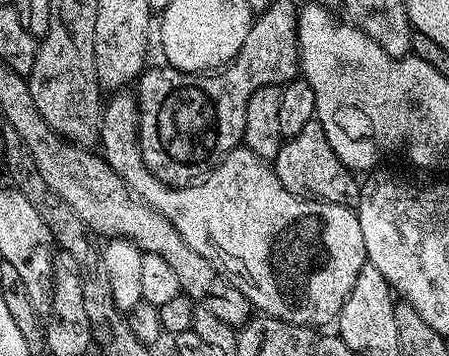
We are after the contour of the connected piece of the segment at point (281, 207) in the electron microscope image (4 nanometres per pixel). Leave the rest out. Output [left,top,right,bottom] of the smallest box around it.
[97,92,368,328]

